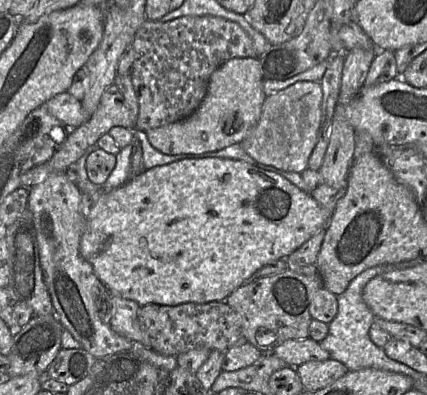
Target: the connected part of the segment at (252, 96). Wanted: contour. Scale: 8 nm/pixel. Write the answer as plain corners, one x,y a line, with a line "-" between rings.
233,58
212,73
207,93
193,114
181,121
149,129
146,135
155,149
167,155
219,151
240,143
253,131
265,98
258,58

